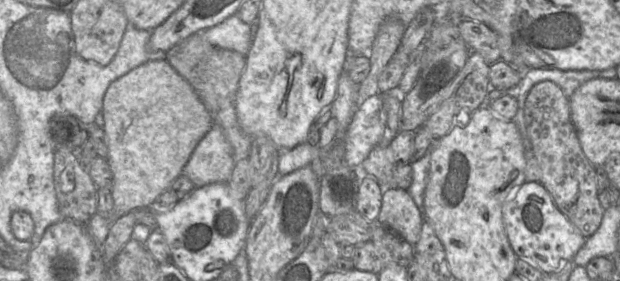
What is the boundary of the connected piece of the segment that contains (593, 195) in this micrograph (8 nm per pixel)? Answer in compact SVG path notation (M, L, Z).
M539 82L527 96L524 117L527 135L542 171L540 183L581 235L590 237L599 228L604 210L598 200L595 167L585 157L571 121L569 98L554 82Z

